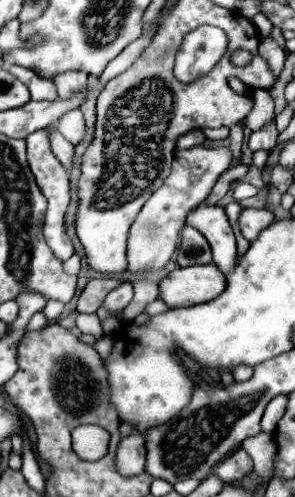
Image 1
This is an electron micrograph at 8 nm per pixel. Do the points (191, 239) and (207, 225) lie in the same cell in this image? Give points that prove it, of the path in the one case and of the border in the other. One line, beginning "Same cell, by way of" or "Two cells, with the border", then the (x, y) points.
Two cells, with the border (185, 224), (189, 225), (190, 227), (193, 227), (194, 229), (197, 229), (206, 238), (206, 241), (208, 241), (211, 247), (211, 256), (213, 262)

